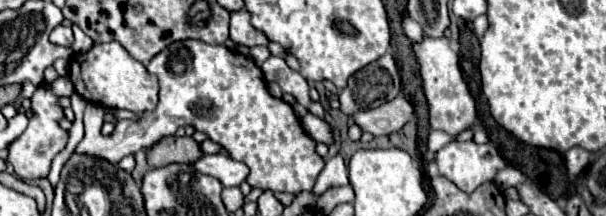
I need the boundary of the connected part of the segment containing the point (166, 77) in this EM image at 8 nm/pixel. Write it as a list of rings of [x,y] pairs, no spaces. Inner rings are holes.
[[[180,40],[180,42],[172,42],[162,52],[158,52],[146,68],[160,82],[160,102],[158,102],[156,110],[144,112],[140,116],[140,120],[136,120],[136,122],[132,122],[132,120],[116,122],[114,132],[104,136],[100,130],[102,122],[98,122],[98,118],[96,118],[96,106],[92,102],[88,102],[86,112],[84,112],[86,134],[84,134],[82,142],[76,146],[76,154],[102,158],[102,160],[108,160],[110,164],[118,164],[124,156],[134,154],[142,148],[150,148],[162,136],[174,134],[178,130],[178,126],[192,126],[194,130],[204,132],[212,142],[220,144],[234,160],[240,160],[250,168],[246,182],[252,188],[272,190],[272,192],[292,192],[292,194],[312,190],[318,174],[324,168],[324,158],[318,156],[316,142],[304,132],[300,118],[296,116],[292,106],[288,102],[284,102],[282,98],[274,98],[268,92],[264,74],[250,56],[232,52],[222,44],[212,46],[202,40]]]

